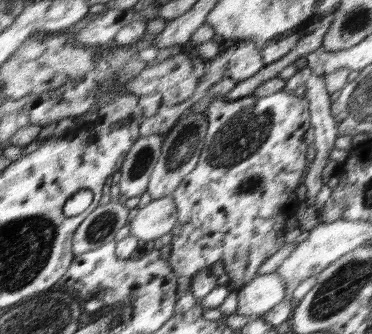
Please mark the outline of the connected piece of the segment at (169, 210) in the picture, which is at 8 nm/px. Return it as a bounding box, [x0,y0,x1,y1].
[131,195,179,241]

